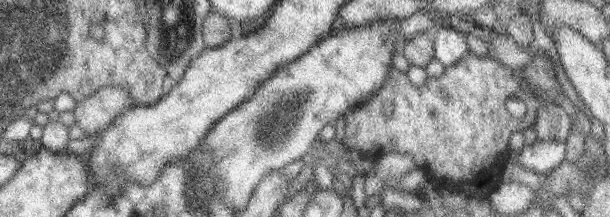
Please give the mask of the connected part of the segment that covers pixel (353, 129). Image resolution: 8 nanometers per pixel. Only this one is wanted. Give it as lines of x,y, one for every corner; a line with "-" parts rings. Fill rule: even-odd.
469,52
461,61
457,59
457,63
444,67
441,76
426,77
421,86
413,86
404,72
389,67
383,85
369,97
369,100
351,108
342,116
345,120
345,129
340,142
348,149
361,151
369,159
375,159
383,153
405,153
413,159
415,168
423,170
428,179
435,181
443,192
464,195
471,199
485,199
489,192
496,189
495,158
508,148
509,134
532,128
537,110
545,101
541,94
549,92
555,94
554,102
562,94
555,77
555,62
545,57
542,52
535,53
531,61
518,71
507,68
488,56
476,57
-
512,96
526,104
526,111
519,120
505,109
505,100
-
385,104
393,106
389,115
385,115
383,111

